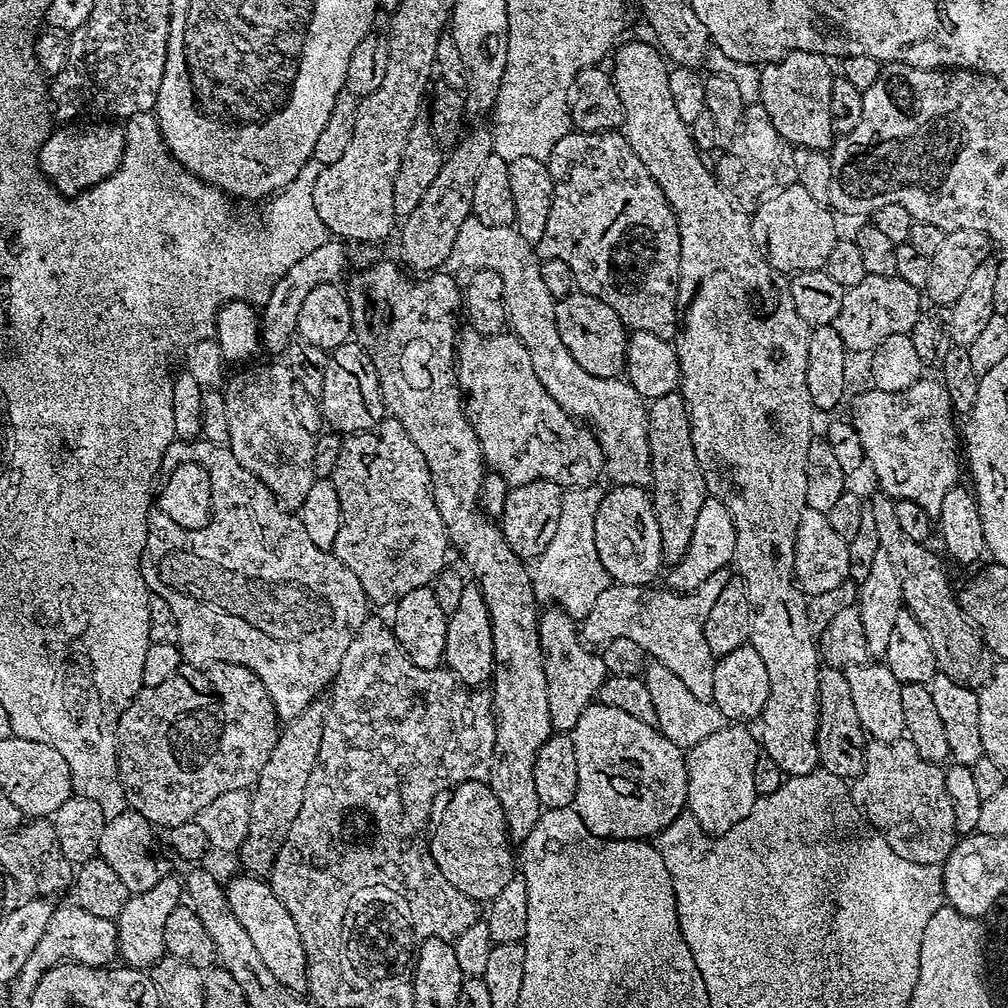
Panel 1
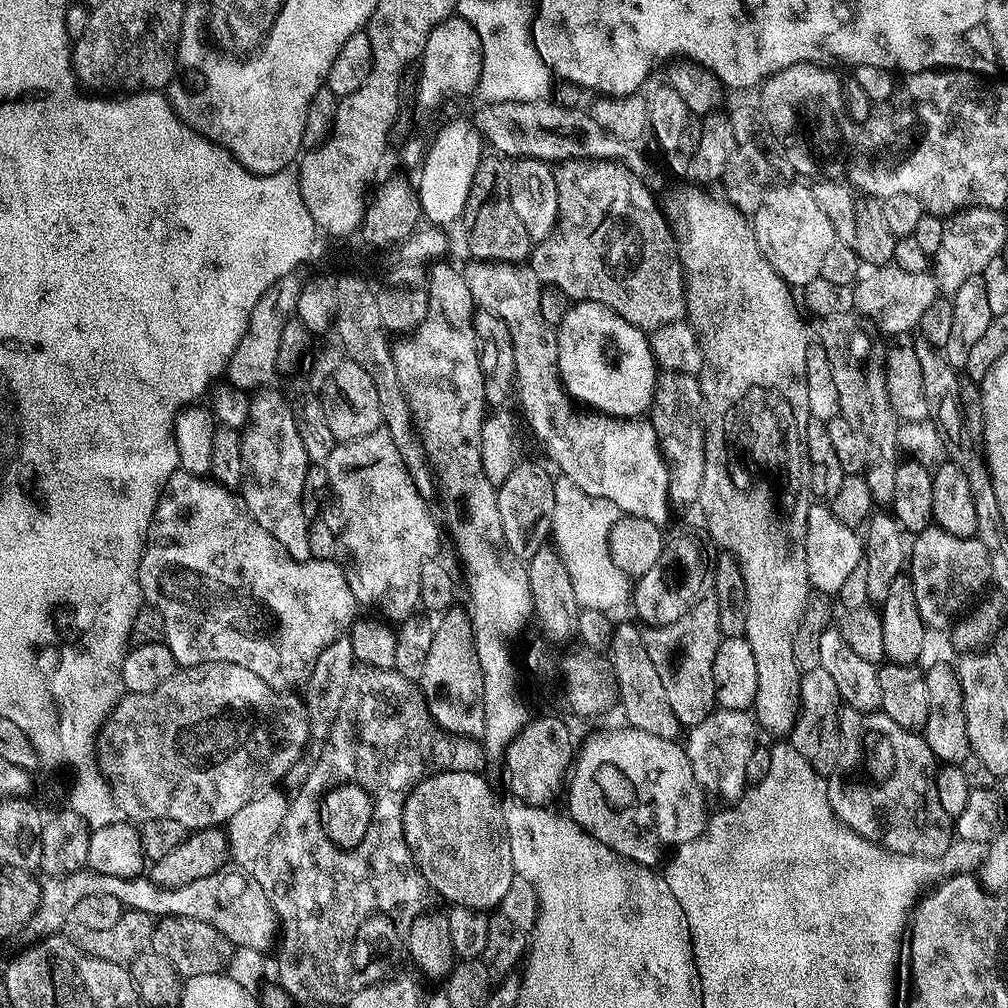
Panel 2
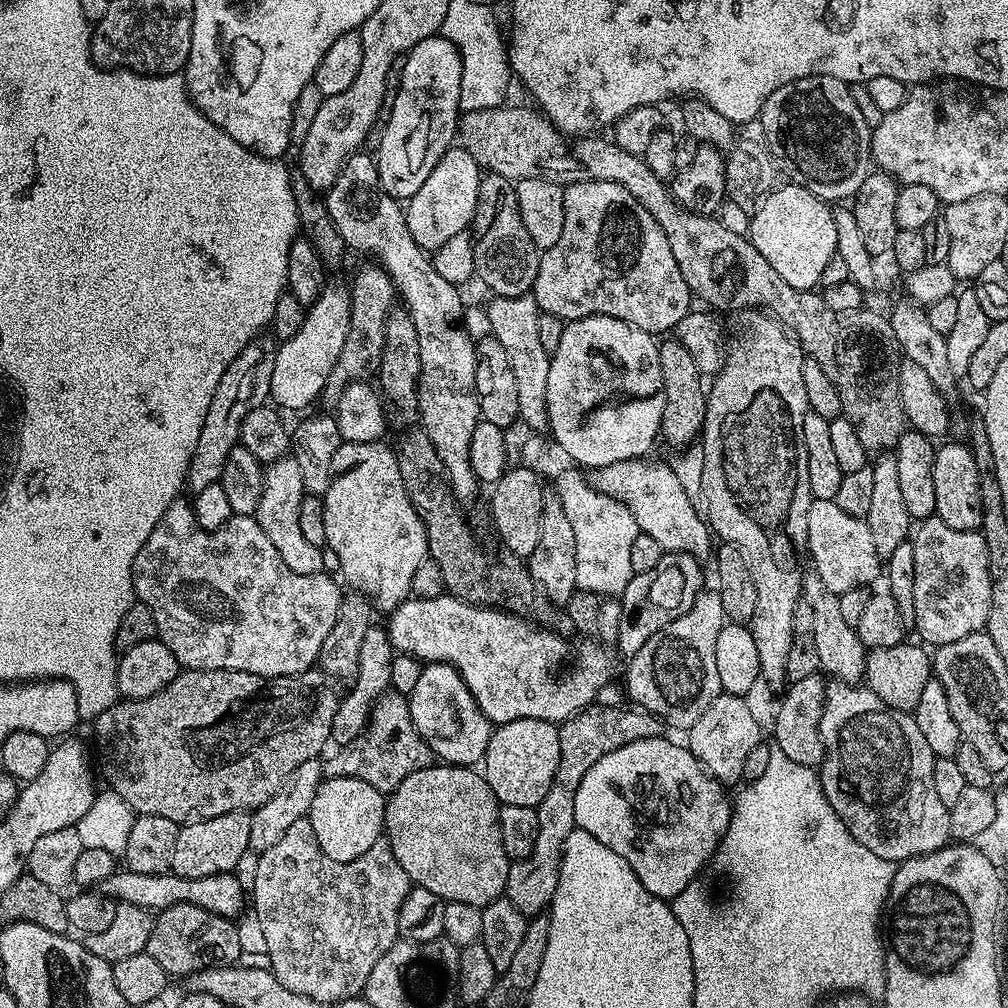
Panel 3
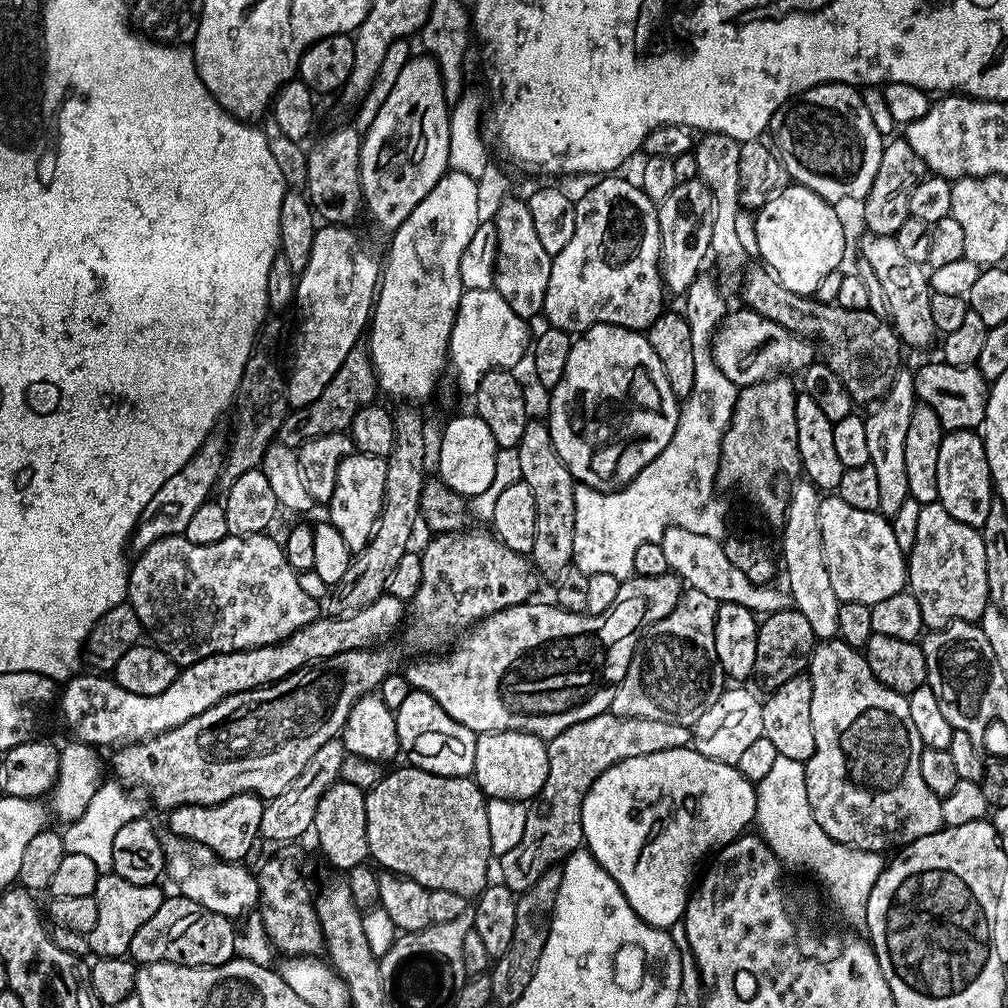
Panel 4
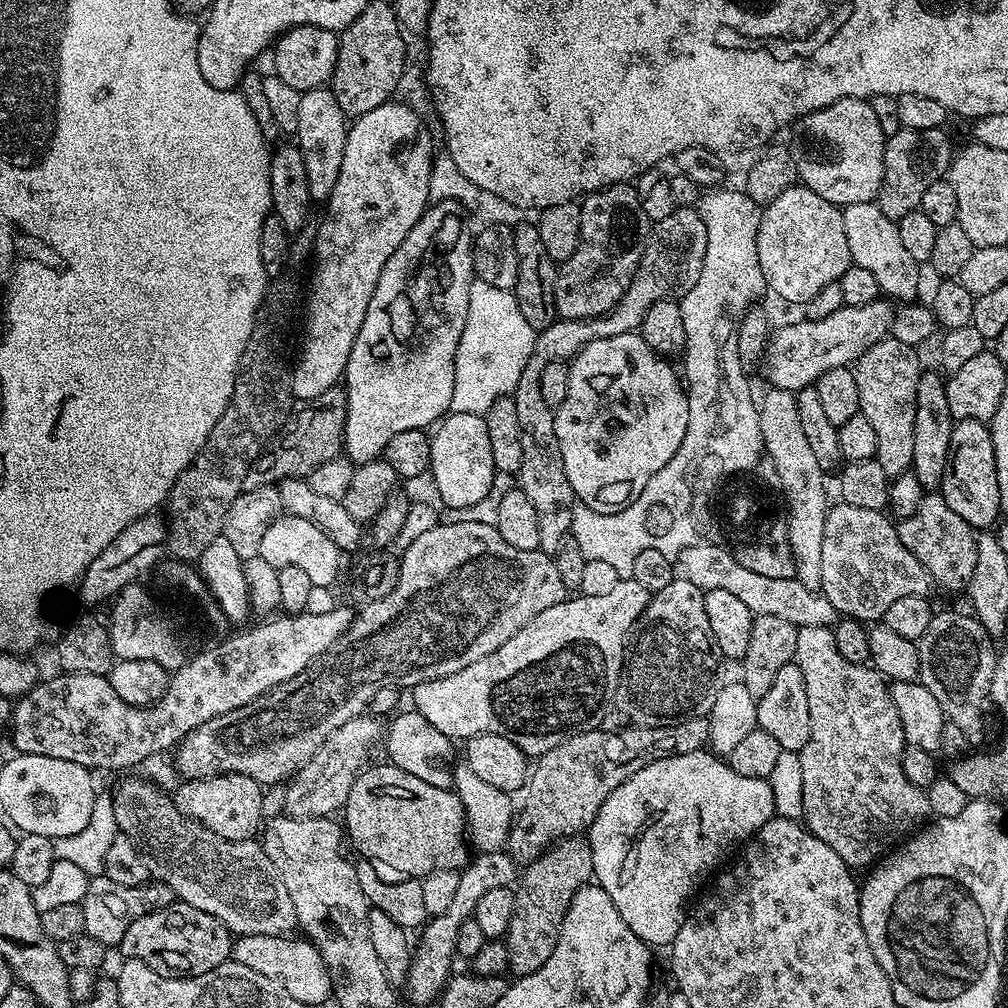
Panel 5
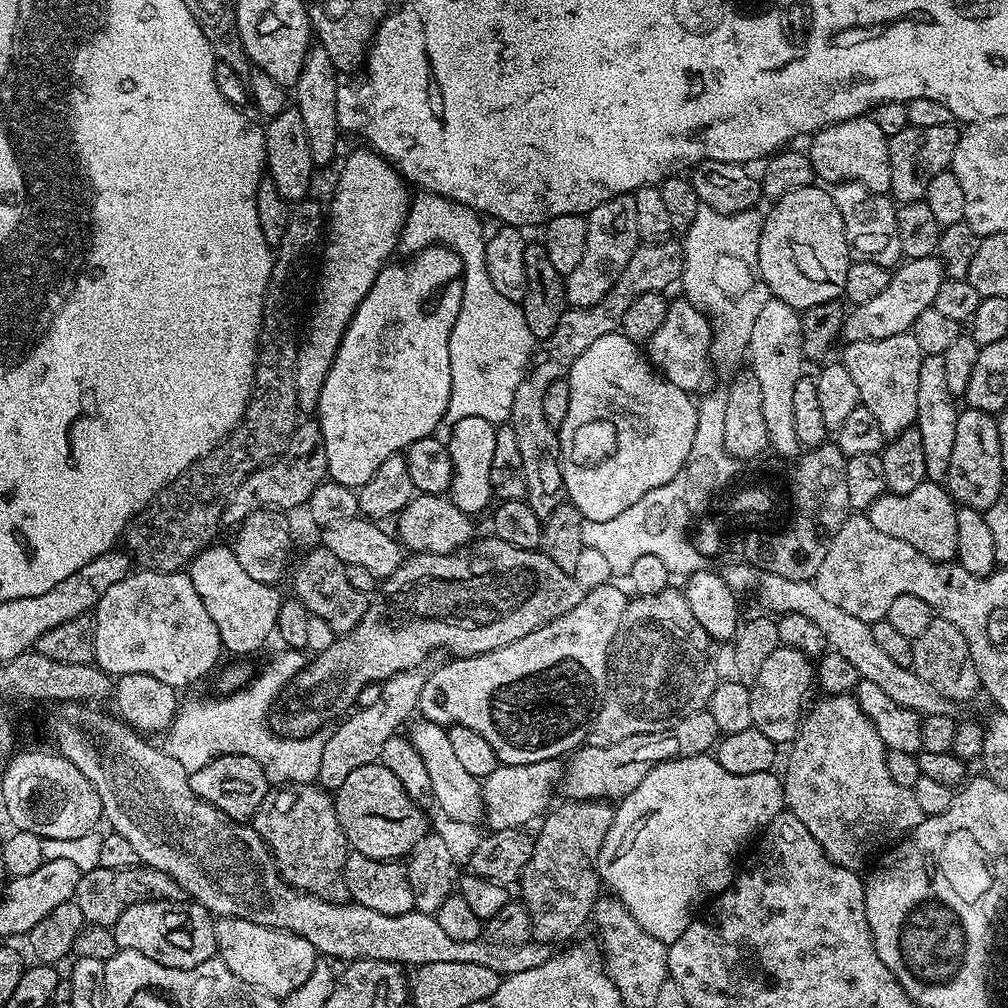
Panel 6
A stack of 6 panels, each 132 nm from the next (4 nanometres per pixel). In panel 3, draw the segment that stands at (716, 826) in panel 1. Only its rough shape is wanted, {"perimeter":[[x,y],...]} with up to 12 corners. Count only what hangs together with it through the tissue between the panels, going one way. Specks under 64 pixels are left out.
{"perimeter":[[722,694],[686,747],[725,786],[762,743],[743,696]]}

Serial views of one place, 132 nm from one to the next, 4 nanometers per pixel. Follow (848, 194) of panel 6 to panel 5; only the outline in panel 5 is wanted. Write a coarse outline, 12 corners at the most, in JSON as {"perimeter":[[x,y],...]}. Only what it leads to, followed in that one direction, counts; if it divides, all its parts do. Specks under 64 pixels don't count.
{"perimeter":[[875,202],[843,205],[852,263],[915,301],[921,265]]}

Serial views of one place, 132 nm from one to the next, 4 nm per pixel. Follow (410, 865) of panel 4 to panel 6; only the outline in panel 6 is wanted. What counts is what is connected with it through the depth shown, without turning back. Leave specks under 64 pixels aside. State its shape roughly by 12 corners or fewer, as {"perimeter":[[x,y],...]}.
{"perimeter":[[379,762],[335,789],[349,849],[399,861],[425,809]]}

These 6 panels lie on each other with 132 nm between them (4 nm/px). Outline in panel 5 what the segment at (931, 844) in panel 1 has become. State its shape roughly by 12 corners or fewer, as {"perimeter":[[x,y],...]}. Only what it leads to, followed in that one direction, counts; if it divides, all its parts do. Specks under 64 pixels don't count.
{"perimeter":[[798,628],[803,823],[867,869],[929,819],[889,685]]}

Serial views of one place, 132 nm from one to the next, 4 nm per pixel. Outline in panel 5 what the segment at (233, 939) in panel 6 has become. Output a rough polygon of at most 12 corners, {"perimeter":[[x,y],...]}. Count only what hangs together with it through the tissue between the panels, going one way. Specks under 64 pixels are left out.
{"perimeter":[[241,936],[232,956],[305,1006],[332,996],[307,938]]}

